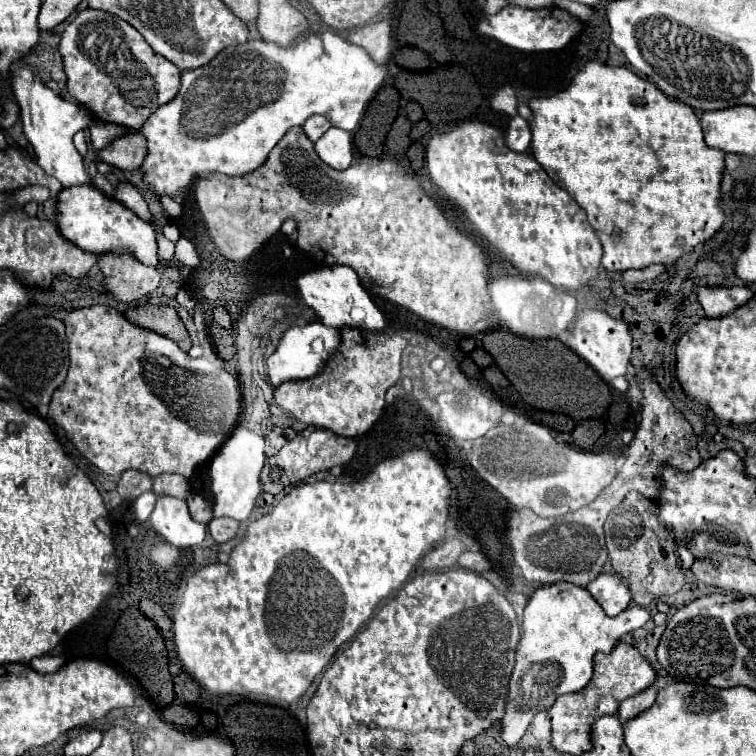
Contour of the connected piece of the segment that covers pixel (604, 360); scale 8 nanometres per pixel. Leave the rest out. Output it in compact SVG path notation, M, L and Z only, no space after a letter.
M583 310L577 316L575 324L569 330L567 346L575 350L575 354L579 354L589 366L593 366L595 372L605 382L617 376L625 376L631 362L631 354L633 354L633 344L631 344L631 334L627 330L627 324L599 310Z

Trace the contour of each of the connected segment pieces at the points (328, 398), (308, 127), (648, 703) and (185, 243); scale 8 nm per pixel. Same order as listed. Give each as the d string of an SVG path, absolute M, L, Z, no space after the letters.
M343 330L341 338L343 344L339 356L327 362L323 374L281 384L275 388L275 402L303 424L321 426L339 436L353 438L367 432L381 416L385 392L401 376L401 352L407 342L401 336L389 336L385 332L371 334L361 330Z
M311 116L311 118L307 118L307 122L303 124L305 134L307 134L309 140L313 140L313 142L317 142L317 140L321 138L321 134L325 134L329 128L331 128L329 120L327 120L327 118L321 118L321 116Z
M649 688L649 690L641 692L641 694L633 696L633 698L623 700L621 706L619 706L619 712L617 712L619 722L623 724L623 722L627 722L627 720L633 720L637 714L649 710L649 708L653 706L655 698L657 698L657 688Z
M181 237L175 245L175 258L182 265L195 269L200 265L195 246L186 238Z

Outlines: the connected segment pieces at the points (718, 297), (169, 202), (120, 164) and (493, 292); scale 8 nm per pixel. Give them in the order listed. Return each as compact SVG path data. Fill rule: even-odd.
M697 286L697 298L709 318L725 316L745 304L745 286Z
M168 196L161 197L162 206L169 214L174 218L179 218L183 213L182 206L177 203L174 199L169 198Z
M135 132L115 138L107 148L103 148L99 152L103 162L113 164L121 170L137 170L145 158L145 154L147 154L145 140Z
M501 276L489 282L491 304L499 320L519 336L529 338L557 338L565 332L577 316L577 300L567 292L555 290L545 278L539 276Z

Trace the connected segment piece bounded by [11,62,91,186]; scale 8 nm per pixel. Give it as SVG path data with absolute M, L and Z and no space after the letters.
M17 62L11 68L11 92L19 102L21 108L21 122L23 134L35 150L35 160L41 170L49 176L55 176L62 185L84 185L91 183L85 172L83 158L73 146L73 134L89 126L91 116L85 106L73 104L57 96L53 90L43 86L37 70L25 62Z

